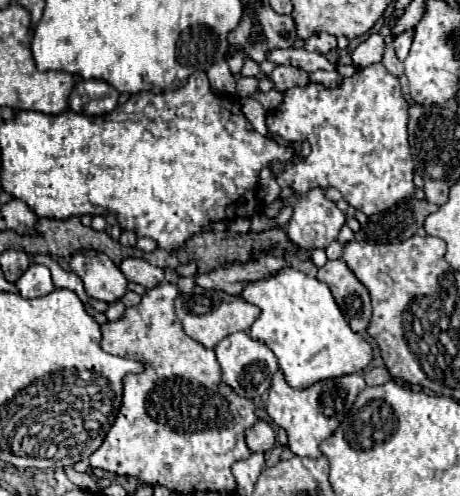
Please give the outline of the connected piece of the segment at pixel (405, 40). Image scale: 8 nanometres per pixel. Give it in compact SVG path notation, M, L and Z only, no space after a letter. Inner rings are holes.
M410 29L410 31L404 31L402 35L398 35L398 37L394 39L396 55L398 55L400 61L406 59L406 55L408 55L408 51L410 51L410 45L412 45L412 37L414 37L414 31Z

